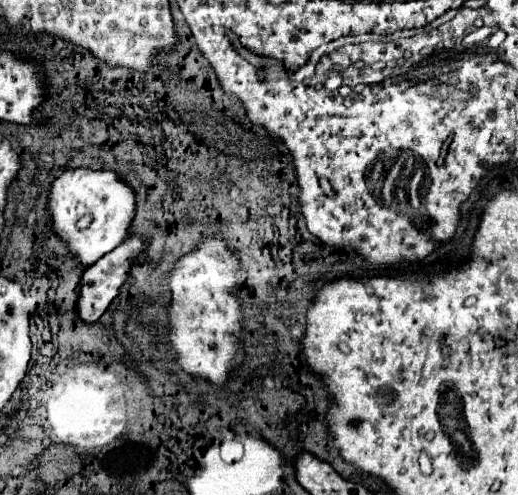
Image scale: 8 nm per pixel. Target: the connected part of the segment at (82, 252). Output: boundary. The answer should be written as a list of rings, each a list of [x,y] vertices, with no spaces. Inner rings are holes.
[[[66,169],[52,183],[48,209],[54,223],[52,225],[54,233],[70,245],[70,251],[84,265],[92,265],[126,239],[132,219],[136,215],[136,193],[112,169],[106,169],[106,171]],[[84,215],[90,215],[92,221],[86,229],[78,229],[78,219]]]

